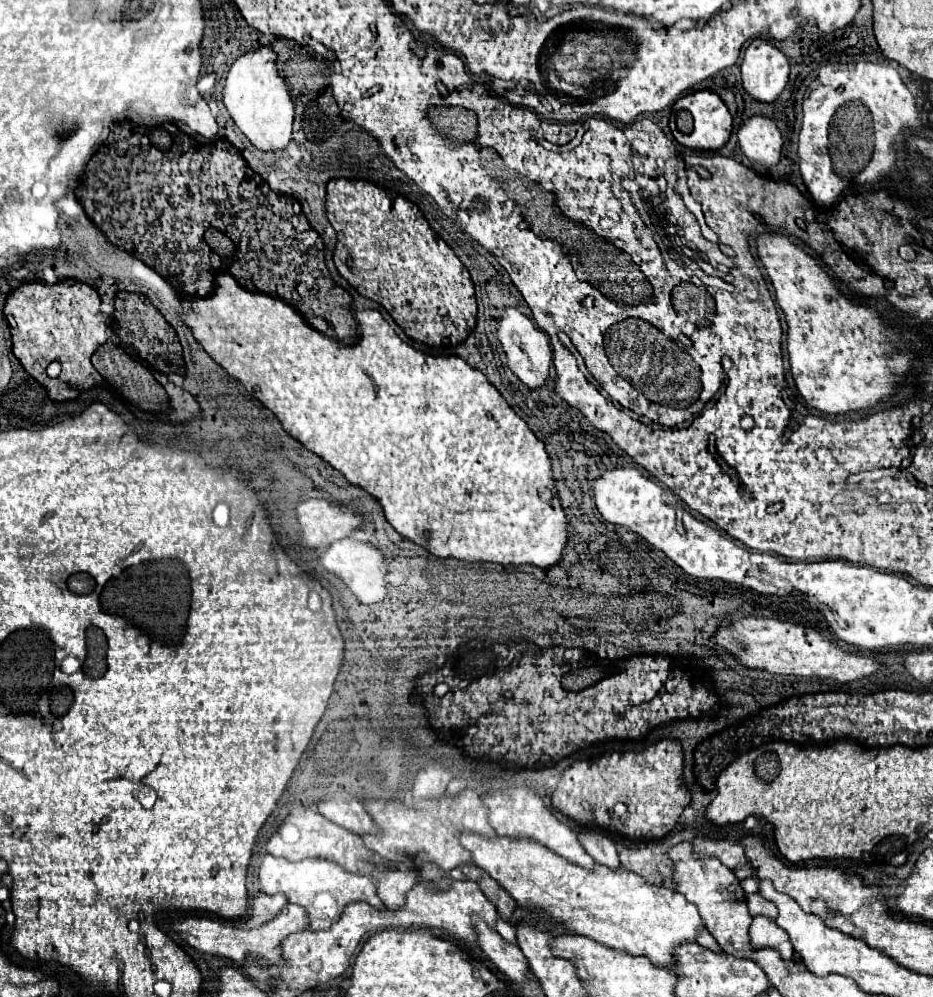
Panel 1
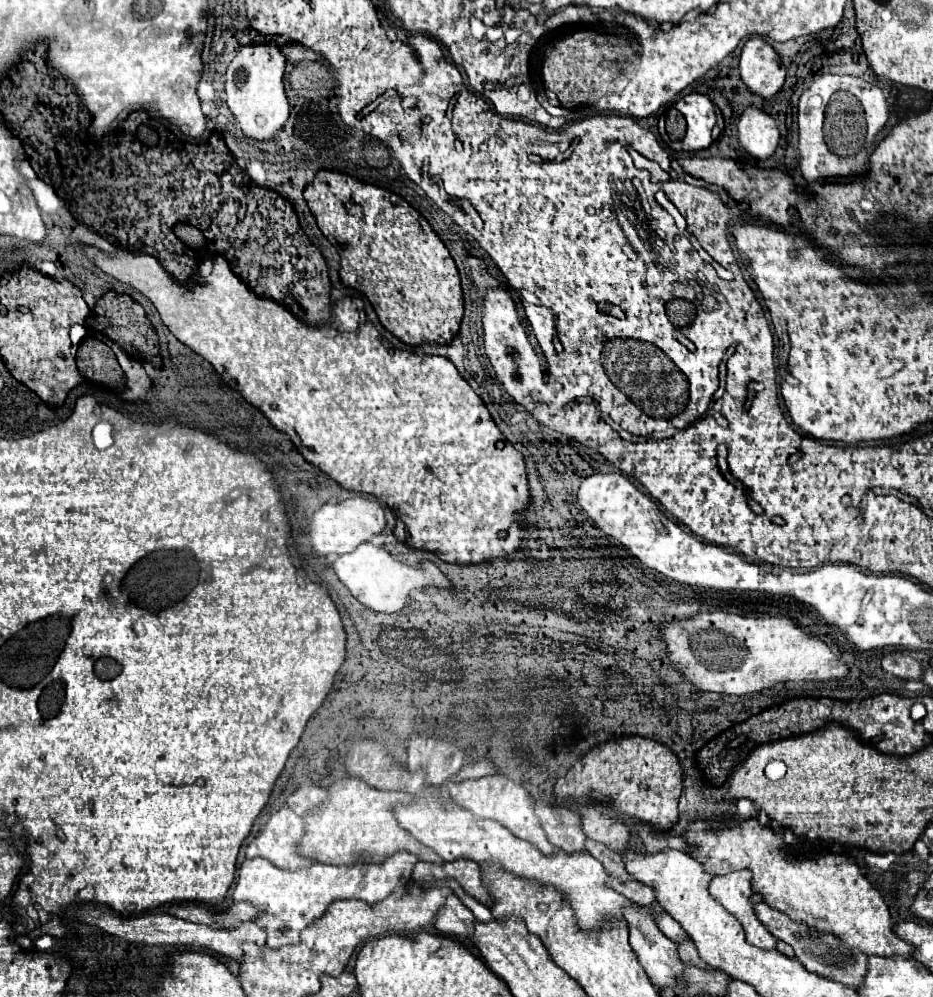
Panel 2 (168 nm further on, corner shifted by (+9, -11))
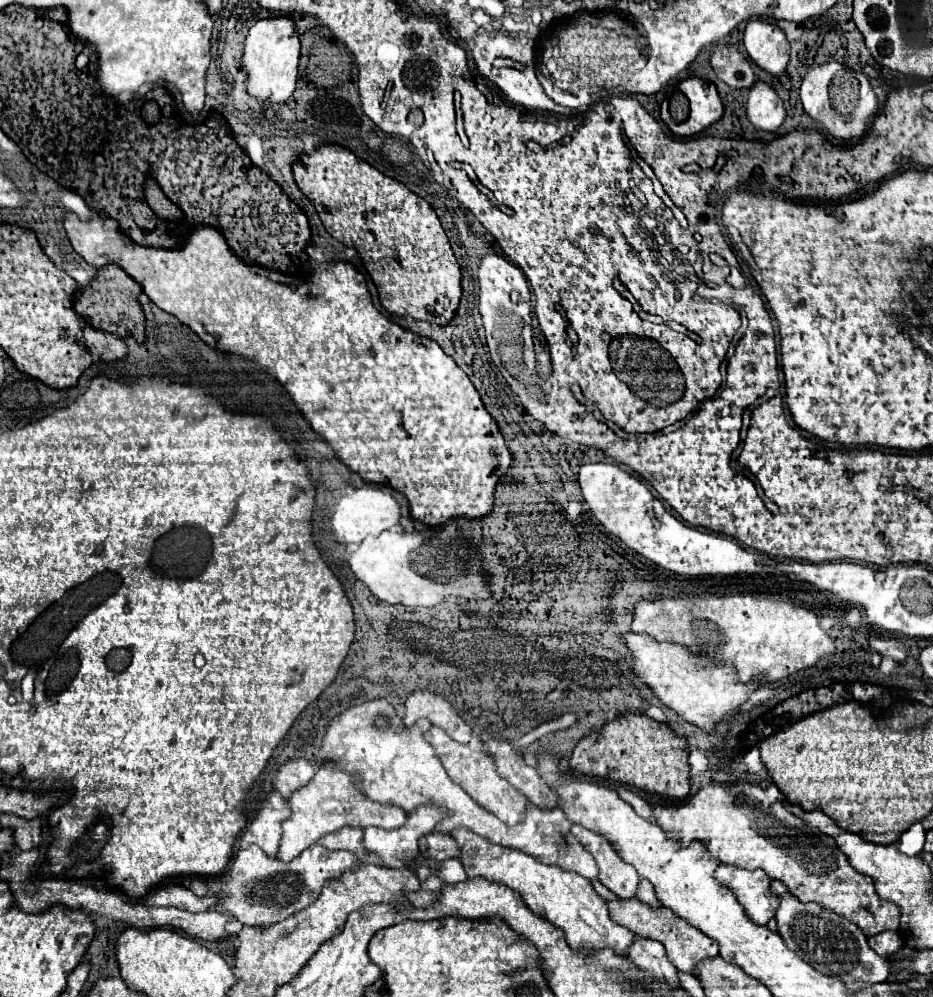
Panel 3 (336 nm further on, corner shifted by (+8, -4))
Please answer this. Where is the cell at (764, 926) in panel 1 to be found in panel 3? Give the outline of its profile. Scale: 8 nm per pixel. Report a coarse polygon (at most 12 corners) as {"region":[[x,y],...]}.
{"region":[[719,865],[717,883],[729,887],[747,917],[767,925],[779,897],[765,871]]}

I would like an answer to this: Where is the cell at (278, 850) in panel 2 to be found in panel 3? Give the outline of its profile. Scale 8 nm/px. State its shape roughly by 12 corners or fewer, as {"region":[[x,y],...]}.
{"region":[[273,791],[247,825],[241,847],[277,857],[287,801]]}

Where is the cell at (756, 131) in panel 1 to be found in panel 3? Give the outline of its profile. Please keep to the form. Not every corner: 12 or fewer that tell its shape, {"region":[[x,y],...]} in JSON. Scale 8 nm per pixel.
{"region":[[769,85],[751,87],[745,111],[759,131],[775,133],[783,101]]}

